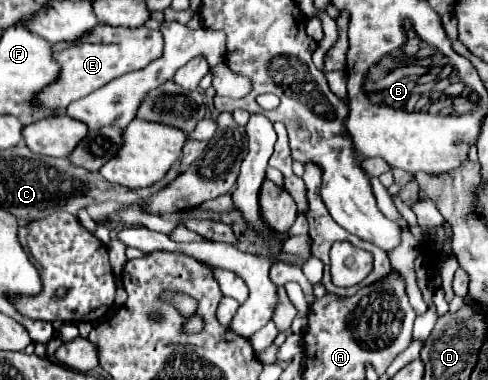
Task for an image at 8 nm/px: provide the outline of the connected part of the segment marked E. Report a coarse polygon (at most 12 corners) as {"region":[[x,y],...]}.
{"region":[[96,26],[54,44],[60,78],[40,104],[66,108],[160,58],[160,30]]}

